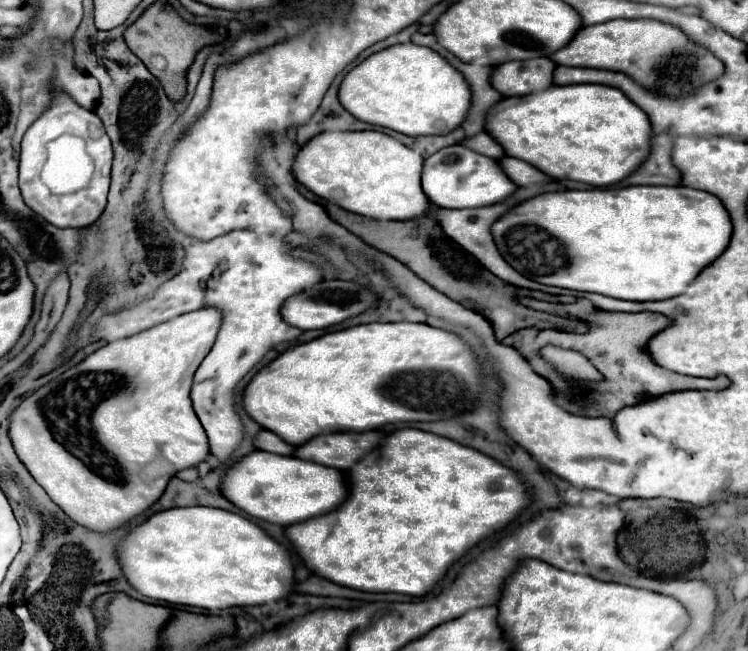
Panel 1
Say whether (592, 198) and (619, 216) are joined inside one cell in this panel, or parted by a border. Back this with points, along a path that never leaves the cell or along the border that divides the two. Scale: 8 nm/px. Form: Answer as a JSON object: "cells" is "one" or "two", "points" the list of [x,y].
{"cells":"one","points":[[617,219]]}

